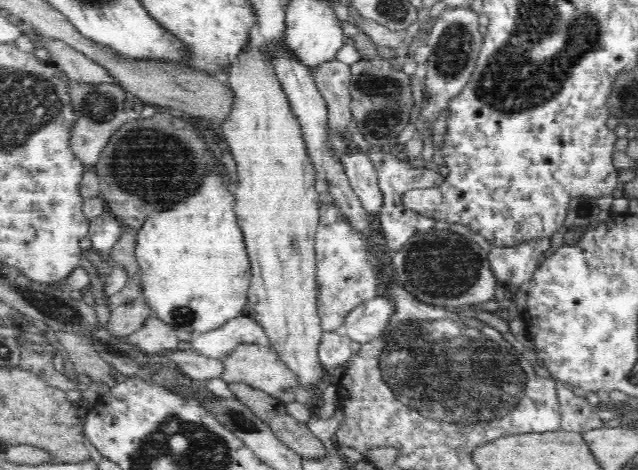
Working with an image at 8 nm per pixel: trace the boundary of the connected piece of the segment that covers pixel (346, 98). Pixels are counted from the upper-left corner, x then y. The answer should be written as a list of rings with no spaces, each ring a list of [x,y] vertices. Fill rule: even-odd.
[[[336,58],[317,65],[313,72],[318,92],[328,104],[328,127],[343,136],[348,131],[351,113],[351,74],[350,65]]]

